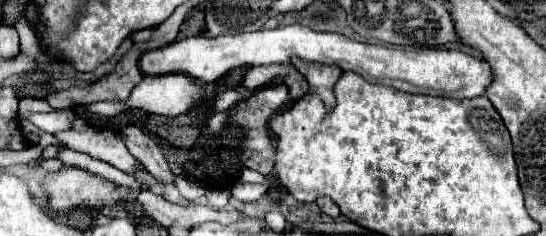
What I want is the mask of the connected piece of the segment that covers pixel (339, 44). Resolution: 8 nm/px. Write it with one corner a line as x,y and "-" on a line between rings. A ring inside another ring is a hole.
284,25
276,29
264,29
254,33
234,33
220,35
214,39
208,37
188,37
174,41
166,47
146,51
140,59
140,69
146,75
166,75
166,73
184,73
198,81
216,81
226,71
248,65
274,65
290,63
294,57
304,61
316,61
326,65
336,65
342,71
354,71
366,81
376,85
396,87
408,93
424,93
436,97
480,97
492,81
490,65
482,59
466,55
462,51
444,51
444,49
420,49
404,51
386,45
370,45
348,39
338,33
318,33
304,25

